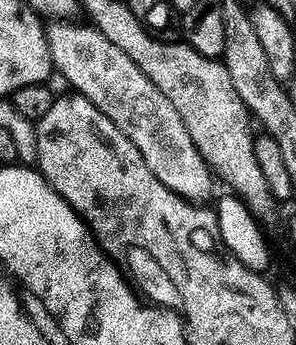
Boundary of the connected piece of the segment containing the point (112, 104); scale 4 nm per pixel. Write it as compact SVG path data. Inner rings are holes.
M52 20L47 23L48 48L55 73L61 74L72 85L69 87L75 93L93 102L119 128L122 136L126 136L130 144L134 144L134 148L142 152L146 168L150 168L150 172L154 172L154 176L158 176L158 180L162 180L166 188L170 188L187 202L207 203L209 201L207 198L213 197L214 175L202 160L198 148L194 148L194 140L190 140L190 132L186 132L186 124L182 124L182 116L178 116L174 104L170 104L170 100L166 100L166 96L162 96L162 92L158 92L158 88L154 88L154 84L150 84L150 80L142 76L142 72L138 72L138 64L134 64L134 60L130 60L126 52L110 44L110 40L106 40L106 36L102 36L102 32L98 32L95 26L91 24L82 26L79 22L81 21Z

